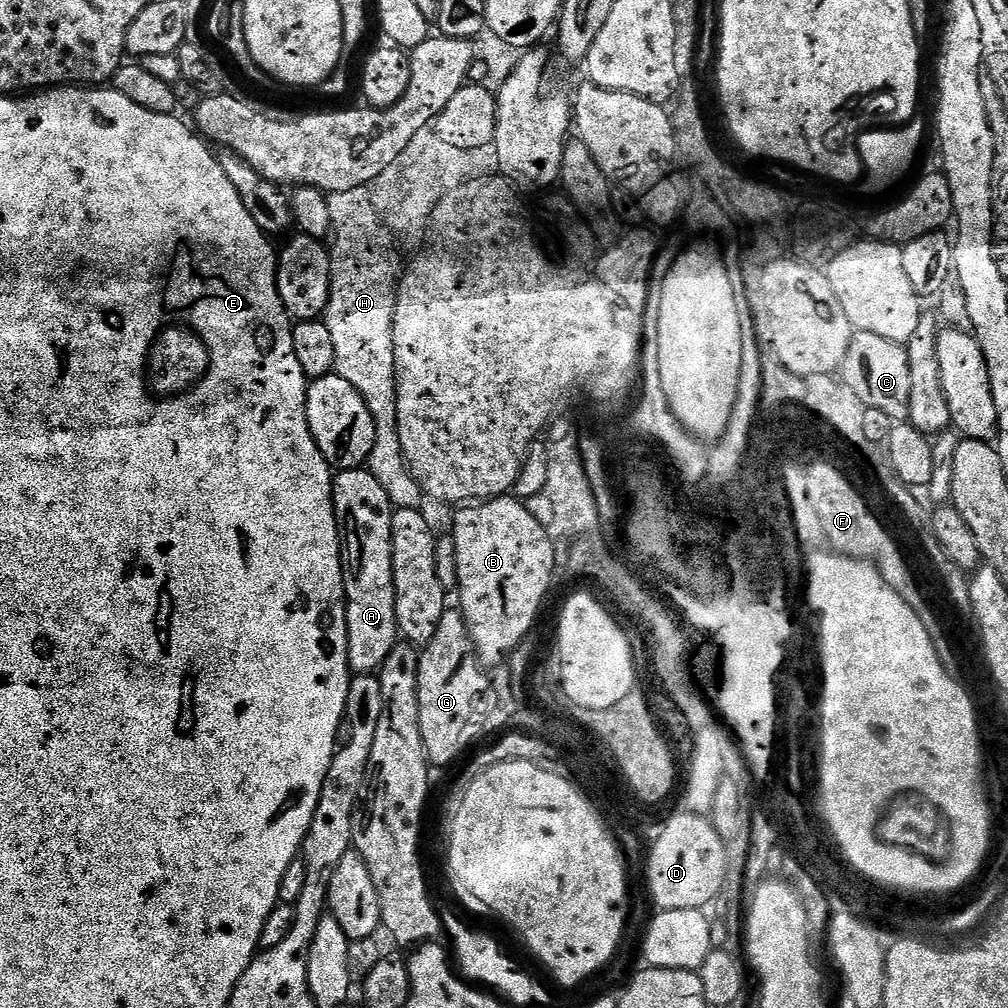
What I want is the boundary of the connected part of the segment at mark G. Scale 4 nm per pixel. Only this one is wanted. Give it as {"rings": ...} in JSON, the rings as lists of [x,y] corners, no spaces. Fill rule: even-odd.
{"rings":[[[446,610],[438,622],[438,630],[434,630],[434,638],[423,645],[418,666],[418,726],[422,730],[424,755],[433,769],[444,768],[459,758],[460,751],[465,747],[461,741],[462,730],[474,720],[476,708],[478,712],[478,705],[489,688],[489,673],[478,659],[476,649],[472,647],[464,615],[459,610]]]}

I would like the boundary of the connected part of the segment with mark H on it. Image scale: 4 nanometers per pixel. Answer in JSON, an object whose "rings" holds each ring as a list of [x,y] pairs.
{"rings":[[[367,187],[348,190],[346,193],[328,193],[328,205],[330,206],[330,222],[332,223],[331,239],[336,239],[330,244],[332,253],[332,285],[330,286],[330,298],[328,305],[322,317],[324,324],[330,330],[330,335],[334,342],[334,362],[336,363],[335,375],[346,378],[346,382],[350,382],[350,386],[354,386],[354,390],[358,390],[358,394],[362,394],[362,398],[366,402],[366,406],[370,410],[370,414],[374,418],[374,450],[370,450],[370,458],[367,462],[367,469],[374,474],[374,478],[378,478],[378,482],[382,482],[382,490],[386,490],[386,494],[390,494],[393,505],[396,508],[420,508],[425,503],[426,497],[420,491],[420,483],[412,476],[412,472],[408,468],[408,463],[404,457],[402,450],[402,438],[398,438],[398,406],[396,405],[396,371],[394,370],[394,334],[392,333],[392,319],[394,318],[394,310],[396,309],[396,290],[398,287],[398,264],[392,259],[395,258],[396,252],[392,249],[393,241],[390,239],[389,233],[382,227],[380,213],[376,210],[376,201],[370,195]]]}

